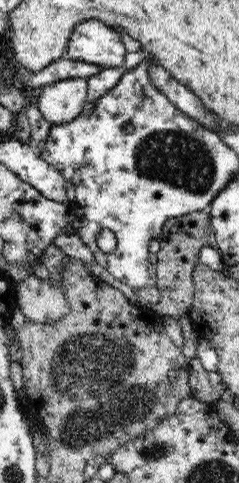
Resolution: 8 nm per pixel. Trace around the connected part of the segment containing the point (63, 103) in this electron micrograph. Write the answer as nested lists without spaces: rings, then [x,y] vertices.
[[[63,79],[41,89],[38,109],[51,125],[68,123],[82,113],[88,91],[87,79]]]

